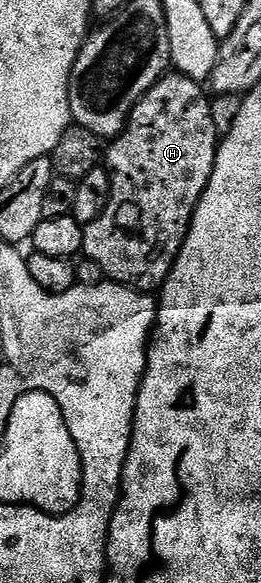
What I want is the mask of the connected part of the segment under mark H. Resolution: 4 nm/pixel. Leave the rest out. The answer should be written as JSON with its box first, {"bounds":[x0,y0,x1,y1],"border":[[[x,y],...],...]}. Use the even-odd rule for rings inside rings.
{"bounds":[82,75,222,293],"border":[[[163,75],[138,105],[134,105],[122,134],[107,144],[106,166],[112,186],[110,205],[106,205],[98,221],[85,226],[82,252],[83,258],[93,259],[100,266],[105,280],[133,287],[136,291],[156,293],[176,264],[198,201],[214,173],[216,148],[222,138],[221,132],[216,132],[216,115],[208,100],[209,92],[204,90],[201,84],[185,75]]]}

